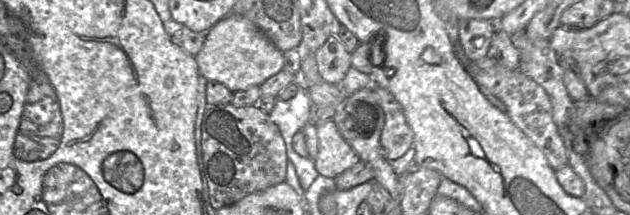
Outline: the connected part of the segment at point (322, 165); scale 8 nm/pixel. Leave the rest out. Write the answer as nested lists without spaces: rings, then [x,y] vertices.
[[[333,120],[316,123],[318,152],[314,159],[317,172],[335,178],[360,161],[359,154],[342,137]]]

